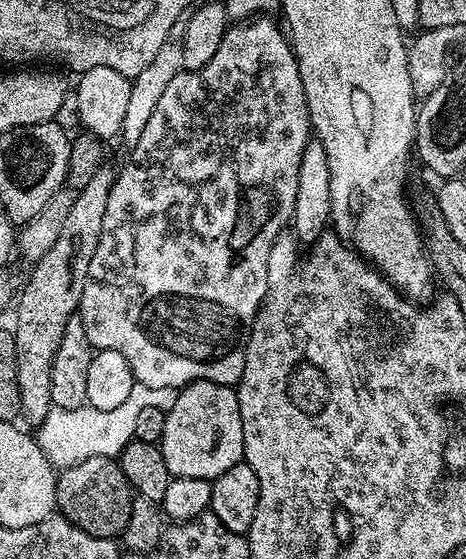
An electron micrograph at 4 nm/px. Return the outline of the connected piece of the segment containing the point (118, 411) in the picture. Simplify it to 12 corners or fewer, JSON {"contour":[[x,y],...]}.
{"contour":[[135,384],[103,412],[53,405],[36,427],[54,468],[116,459],[143,408],[175,408],[178,388]]}

